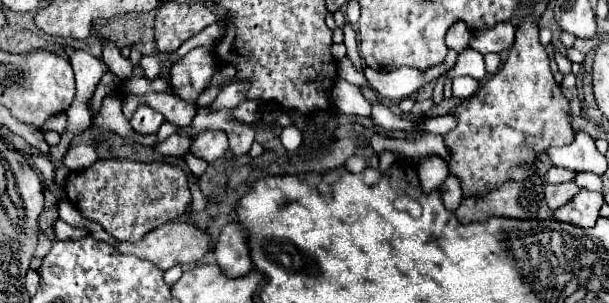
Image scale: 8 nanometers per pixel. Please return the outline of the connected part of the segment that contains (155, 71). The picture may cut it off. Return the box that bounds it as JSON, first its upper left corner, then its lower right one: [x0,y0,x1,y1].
[141,53,163,79]

